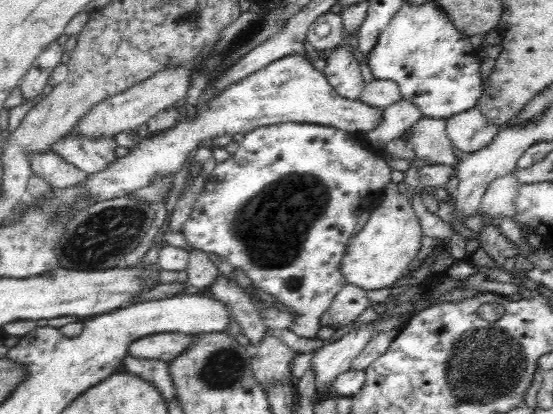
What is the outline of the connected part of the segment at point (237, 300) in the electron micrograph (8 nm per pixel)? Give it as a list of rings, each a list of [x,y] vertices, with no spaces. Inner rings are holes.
[[[219,273],[217,279],[208,287],[214,299],[220,300],[230,313],[231,320],[242,327],[243,334],[251,343],[251,351],[260,343],[267,325],[263,323],[259,311],[255,309],[250,298],[239,287],[235,280],[228,279]]]

